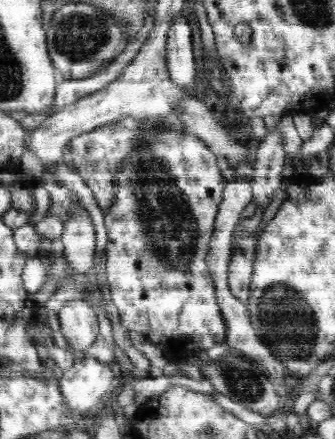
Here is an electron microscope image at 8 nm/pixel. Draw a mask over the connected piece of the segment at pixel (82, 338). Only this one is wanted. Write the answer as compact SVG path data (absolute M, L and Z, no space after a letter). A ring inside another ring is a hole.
M69 301L58 313L61 333L75 359L96 340L99 333L98 315L87 301Z

